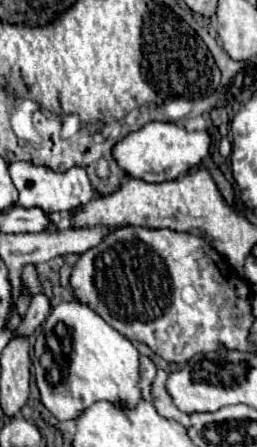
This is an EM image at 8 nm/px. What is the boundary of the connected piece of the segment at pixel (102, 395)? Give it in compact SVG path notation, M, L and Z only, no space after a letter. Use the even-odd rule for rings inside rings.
M69 301L55 305L45 319L41 333L37 335L39 351L35 355L35 367L39 367L39 357L45 351L47 335L71 335L71 355L67 357L67 377L63 383L51 385L47 383L47 375L43 371L35 371L37 387L41 391L41 401L49 409L49 413L57 421L71 421L77 419L87 407L97 401L121 401L121 403L135 403L141 401L139 377L141 377L141 363L139 351L133 343L119 335L113 327L109 327L95 311L79 301Z

